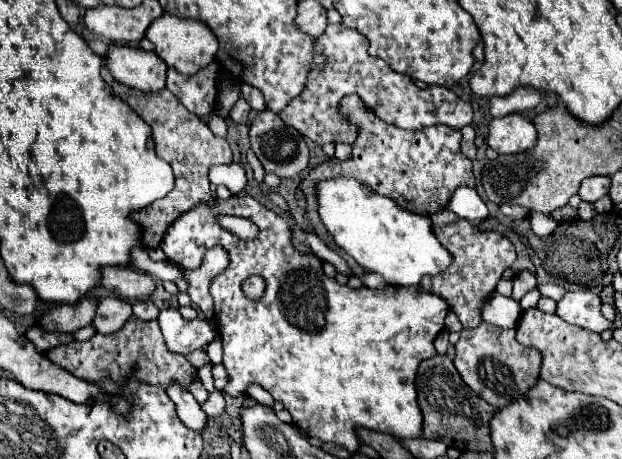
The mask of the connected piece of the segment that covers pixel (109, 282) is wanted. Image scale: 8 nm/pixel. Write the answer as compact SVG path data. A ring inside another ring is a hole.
M102 268L100 286L114 292L120 298L136 298L144 300L156 288L152 278L142 272L134 272L132 268Z

